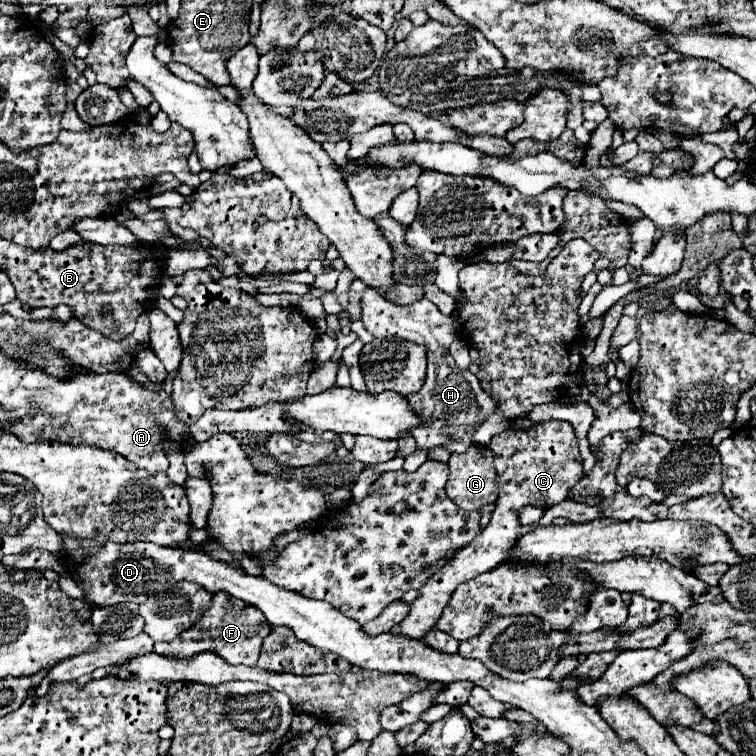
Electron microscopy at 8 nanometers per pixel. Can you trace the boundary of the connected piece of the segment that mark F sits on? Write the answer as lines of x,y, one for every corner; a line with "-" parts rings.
216,593
212,597
212,607
204,617
194,625
194,629
188,629
178,637
178,641
172,641
170,645
166,643
154,643
154,653
164,655
176,655
176,657
192,657
202,651
212,651
224,657
230,665
256,665
260,649
262,649
262,639
270,633
270,625
266,617
254,609
252,605
246,605
244,601
238,601
230,597
228,593

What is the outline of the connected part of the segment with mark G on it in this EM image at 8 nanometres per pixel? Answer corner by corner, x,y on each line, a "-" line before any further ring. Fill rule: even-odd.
472,445
466,453
452,453
450,457
450,477
446,483
446,493
452,501
464,511
478,511
482,505
494,503
498,499
498,485
496,485
496,469
494,457
488,447

